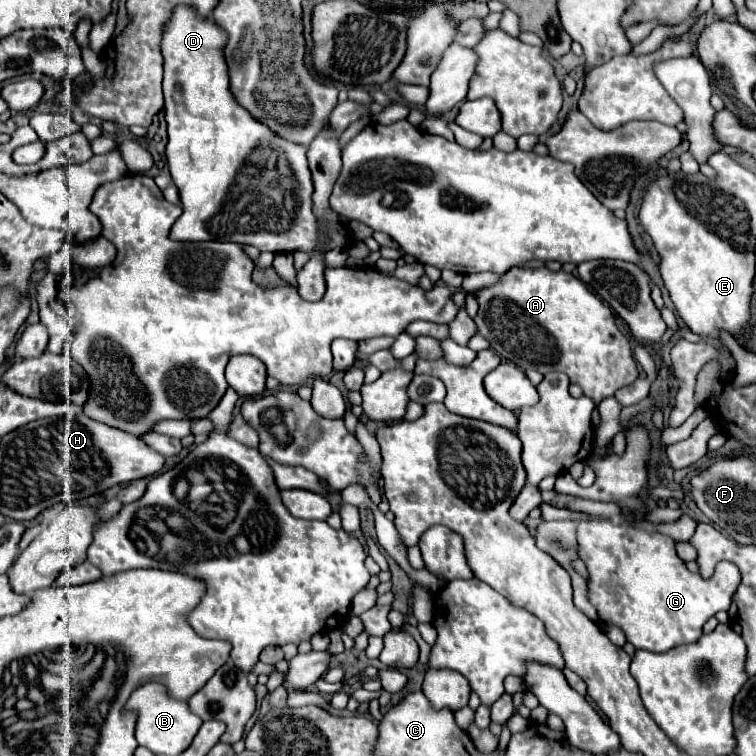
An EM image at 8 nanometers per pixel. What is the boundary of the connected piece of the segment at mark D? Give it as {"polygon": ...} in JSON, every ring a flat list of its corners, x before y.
{"polygon":[[177,6,177,10,173,10,169,22,163,28,163,40,161,40,161,54,165,60,165,78,163,78,163,94,165,94,165,118,169,124,169,142,167,142,167,164,169,164,169,172,173,176,173,184,179,188,179,196,183,202,183,214,181,218,175,222,173,230,171,230,171,238,173,240,181,240,181,242,201,242,201,240,221,240,221,242,237,242,237,244,251,244,255,248,259,248,261,252,315,252,315,250,323,250,329,252,334,248,345,250,349,247,350,235,347,226,343,222,335,222,329,224,327,230,321,226,321,222,317,220,317,216,313,214,313,180,311,180,311,170,307,166,307,158,305,146,299,146,295,142,287,142,285,138,281,138,279,134,275,134,269,126,265,126,263,122,259,122,257,118,253,118,253,114,249,114,241,104,237,104,237,100,233,98,231,90,229,90,229,74,227,74,227,62,225,62,225,50,227,46,227,32,217,26,217,22,209,16,201,16,197,14,197,10,193,6]]}

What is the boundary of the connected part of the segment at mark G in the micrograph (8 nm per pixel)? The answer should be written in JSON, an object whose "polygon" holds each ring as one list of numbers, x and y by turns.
{"polygon":[[589,514,587,520,581,520,581,522,577,524,577,554,579,554,579,558,581,558,581,560,585,562,585,566,587,566,587,574,589,574,589,578,587,578,587,598,589,598,589,602,597,608,599,618,601,618,605,624,611,624,611,626,621,628,623,634,627,636,627,642,631,642,637,650,649,650,649,652,665,652,665,650,669,650,669,648,673,648,673,646,681,646,681,644,695,642,695,640,701,636,703,624,705,624,711,616,715,616,715,614,721,612,721,610,729,610,729,606,731,606,731,596,733,596,733,592,737,590,739,580,741,580,739,570,737,570,733,564,727,564,727,562,721,562,721,564,717,566,713,578,705,580,701,574,693,574,693,572,687,570,685,562,683,562,683,560,677,556,677,552,675,552,675,540,673,540,673,538,669,538,669,536,665,536,665,534,661,534,661,532,647,532,647,530,641,530,641,528,637,528,637,526,629,526,629,524,625,524,625,522,601,518,601,516,595,516,595,514]]}

